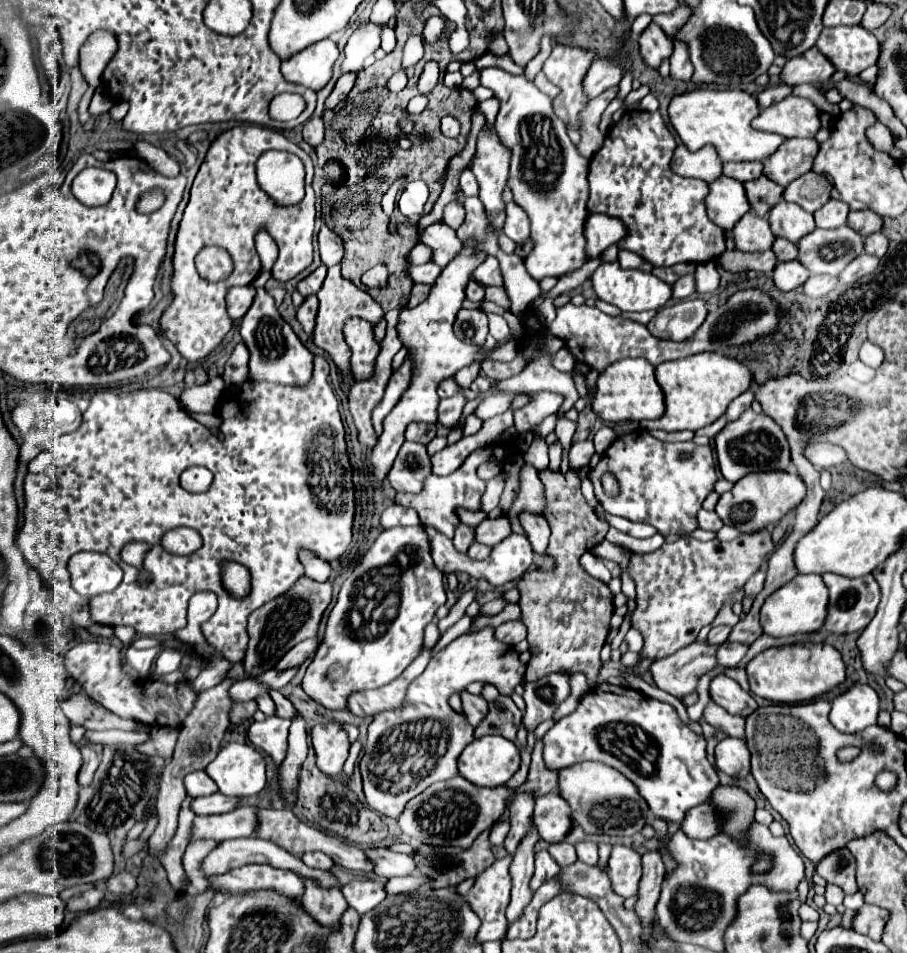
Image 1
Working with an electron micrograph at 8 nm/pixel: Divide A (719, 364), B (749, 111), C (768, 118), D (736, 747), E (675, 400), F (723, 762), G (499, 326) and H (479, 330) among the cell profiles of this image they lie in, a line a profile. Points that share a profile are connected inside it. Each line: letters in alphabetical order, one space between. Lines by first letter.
A E
B
C
D F
G
H

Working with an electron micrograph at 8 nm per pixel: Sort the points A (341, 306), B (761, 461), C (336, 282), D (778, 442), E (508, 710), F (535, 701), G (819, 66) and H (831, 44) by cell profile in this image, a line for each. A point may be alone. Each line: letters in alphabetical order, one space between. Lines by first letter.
A C
B D
E
F
G
H

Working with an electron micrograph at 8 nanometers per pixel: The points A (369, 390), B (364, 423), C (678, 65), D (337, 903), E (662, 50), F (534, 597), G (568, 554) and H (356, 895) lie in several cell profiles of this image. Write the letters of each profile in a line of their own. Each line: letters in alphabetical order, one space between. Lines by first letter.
A B
C
D
E
F G
H

